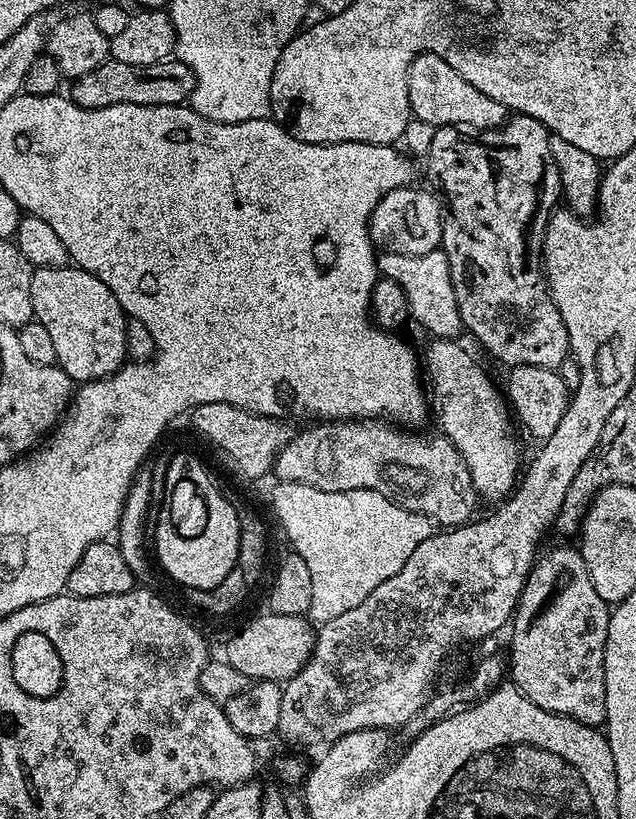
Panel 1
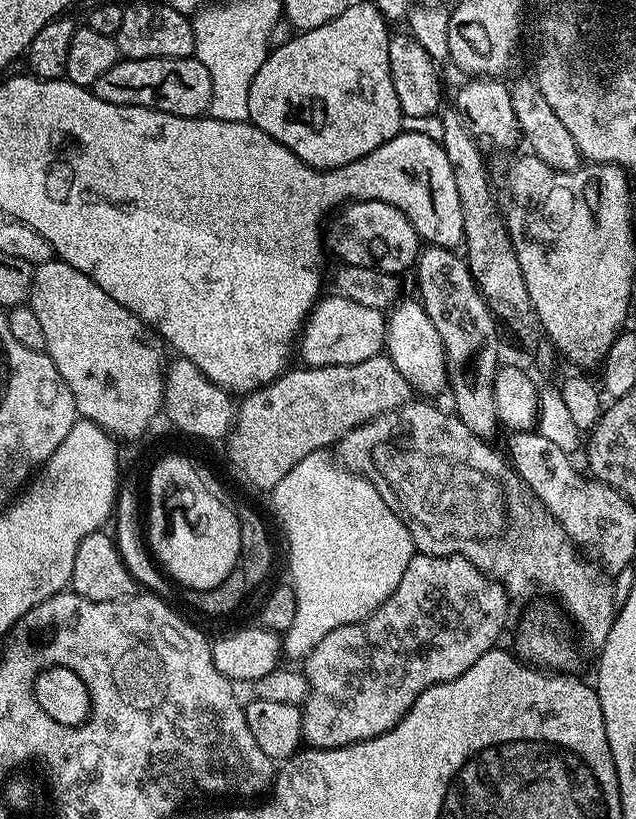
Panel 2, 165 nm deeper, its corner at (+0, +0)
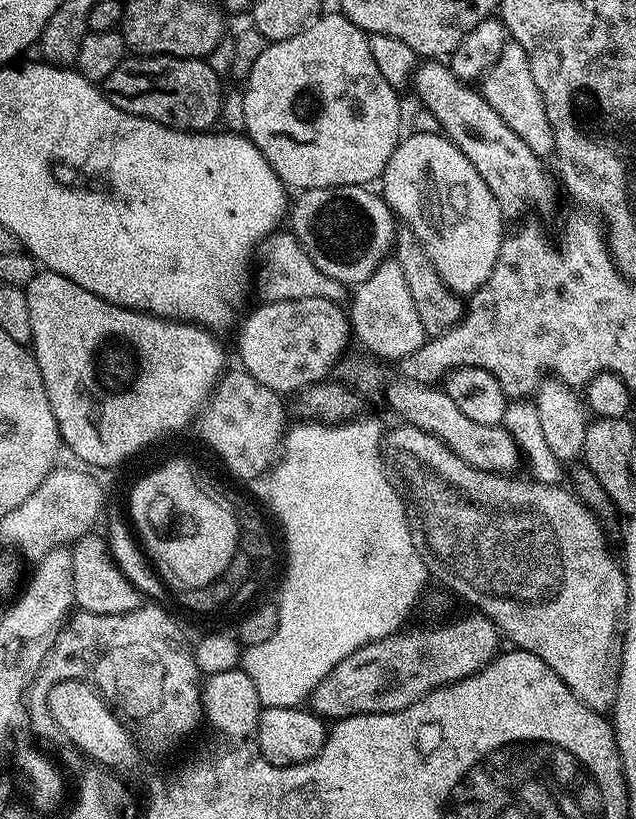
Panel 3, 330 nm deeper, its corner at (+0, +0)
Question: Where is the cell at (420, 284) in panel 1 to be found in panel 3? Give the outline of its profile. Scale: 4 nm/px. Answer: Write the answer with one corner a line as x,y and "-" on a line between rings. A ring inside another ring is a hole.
277,230
267,236
258,248
260,273
256,276
256,288
264,295
265,301
301,300
302,298
326,298
343,301
346,286
338,278
330,278
310,262
310,254
302,250
298,238
290,230

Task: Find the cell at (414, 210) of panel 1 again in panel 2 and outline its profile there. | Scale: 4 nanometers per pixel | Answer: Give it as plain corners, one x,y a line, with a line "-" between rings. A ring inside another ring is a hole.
354,200
345,203
336,214
326,224
326,248
340,259
341,265
375,268
389,274
401,274
415,265
422,243
412,225
415,223
402,210
381,200

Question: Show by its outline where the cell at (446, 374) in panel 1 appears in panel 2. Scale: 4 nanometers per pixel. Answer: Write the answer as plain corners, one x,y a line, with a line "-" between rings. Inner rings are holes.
401,299
395,305
397,308
392,313
389,311
386,316
384,330
386,355
394,362
394,366
398,366
398,370
407,378
413,389
429,388
432,392
445,391
448,382
448,364
444,360
442,338
438,338
438,330
434,330
434,322
430,322
419,299
403,300

